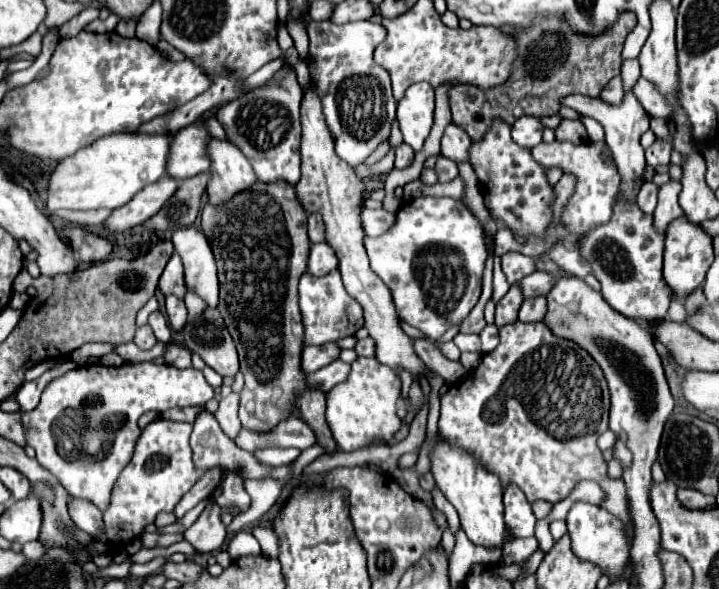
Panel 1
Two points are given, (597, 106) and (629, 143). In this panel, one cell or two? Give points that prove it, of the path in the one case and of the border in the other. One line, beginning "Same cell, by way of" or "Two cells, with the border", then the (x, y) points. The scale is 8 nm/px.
Same cell, by way of (627, 136)

